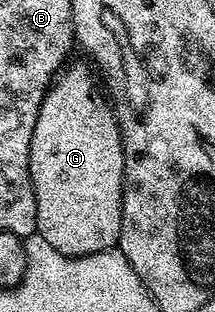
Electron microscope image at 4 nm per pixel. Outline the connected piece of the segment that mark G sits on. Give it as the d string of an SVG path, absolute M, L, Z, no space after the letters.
M85 59L80 60L70 60L53 84L49 86L49 92L46 93L43 103L39 107L39 119L35 119L35 135L31 135L31 159L29 160L29 170L35 191L35 203L37 204L37 233L44 241L51 243L51 247L55 247L55 251L68 257L86 257L92 253L102 253L114 248L120 242L121 204L123 203L123 187L125 186L125 144L121 141L121 127L117 123L117 115L113 112L112 104L106 98L105 101L101 98L101 93L97 90L96 83L93 82L95 73L90 62Z

